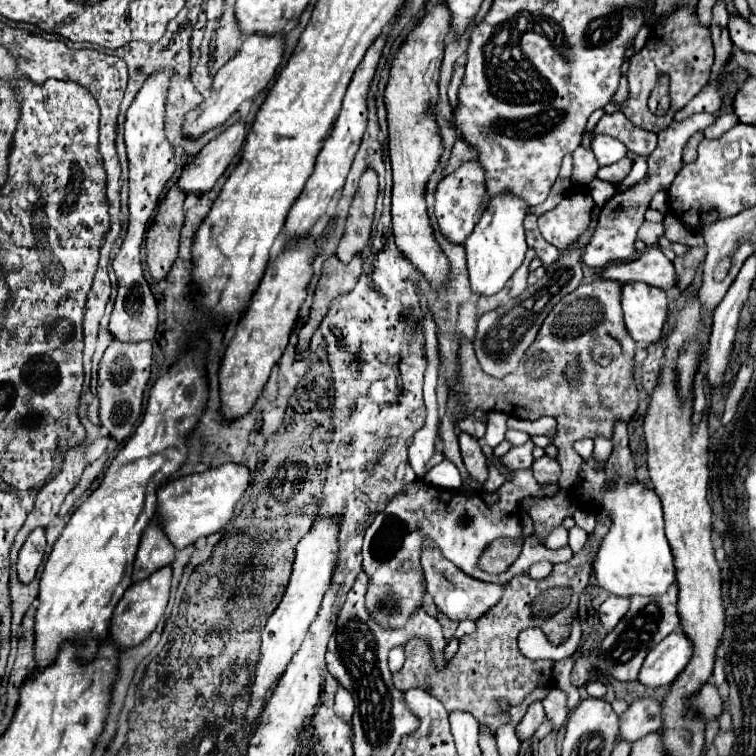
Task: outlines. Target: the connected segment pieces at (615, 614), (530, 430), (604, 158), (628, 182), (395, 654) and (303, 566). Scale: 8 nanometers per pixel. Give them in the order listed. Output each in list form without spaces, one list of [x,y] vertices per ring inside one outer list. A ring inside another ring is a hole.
[[[609,596],[599,608],[599,620],[607,630],[613,630],[613,626],[625,616],[627,610],[629,610],[629,598]]]
[[[509,416],[509,428],[515,428],[515,430],[523,430],[527,432],[529,436],[547,436],[547,438],[555,438],[557,434],[556,419],[551,416],[544,416],[539,420],[521,420],[521,418],[513,418]]]
[[[597,136],[597,140],[593,140],[593,152],[595,152],[595,158],[599,160],[601,168],[609,166],[629,154],[627,146],[621,144],[619,140],[613,140],[611,136]]]
[[[638,156],[634,162],[631,172],[628,176],[619,184],[620,191],[626,191],[637,184],[641,179],[644,178],[648,169],[646,158]]]
[[[404,646],[394,648],[389,653],[388,665],[392,673],[398,672],[405,662]]]
[[[327,516],[327,518],[315,520],[311,530],[297,544],[293,574],[287,584],[285,596],[283,596],[281,604],[277,606],[277,610],[269,616],[267,626],[263,628],[259,666],[257,666],[255,682],[253,682],[253,690],[251,690],[251,706],[247,710],[247,726],[259,718],[261,702],[271,696],[273,686],[283,676],[291,656],[299,650],[309,626],[313,624],[313,620],[319,614],[321,600],[331,586],[333,570],[337,566],[337,552],[339,552],[339,542],[337,542],[339,540],[339,524],[337,522],[339,522],[337,516]]]

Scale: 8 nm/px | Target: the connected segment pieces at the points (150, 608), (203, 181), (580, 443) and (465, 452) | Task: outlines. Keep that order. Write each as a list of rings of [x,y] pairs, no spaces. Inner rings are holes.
[[[163,566],[155,570],[149,578],[133,584],[125,596],[119,600],[113,618],[111,618],[111,636],[117,648],[129,648],[141,644],[157,626],[157,622],[163,618],[167,602],[169,602],[169,590],[171,590],[171,578],[173,578],[173,568]]]
[[[237,120],[233,126],[225,128],[217,138],[213,138],[205,148],[195,156],[191,164],[185,166],[179,186],[189,194],[203,194],[213,188],[217,178],[227,170],[235,154],[245,142],[245,122]]]
[[[591,438],[575,440],[575,442],[573,442],[573,450],[575,450],[583,460],[587,460],[587,458],[591,456],[591,452],[593,452],[593,440],[591,440]]]
[[[459,432],[459,446],[461,446],[461,456],[463,456],[467,472],[479,482],[485,482],[487,480],[487,460],[481,452],[479,440],[469,436],[467,432]]]

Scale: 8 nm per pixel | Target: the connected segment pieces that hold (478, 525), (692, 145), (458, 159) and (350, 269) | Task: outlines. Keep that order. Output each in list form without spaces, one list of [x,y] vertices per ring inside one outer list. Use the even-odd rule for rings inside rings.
[[[509,470],[509,472],[511,478],[499,490],[481,494],[465,494],[461,490],[439,490],[437,486],[413,480],[405,484],[403,490],[387,502],[385,510],[375,516],[373,524],[365,530],[363,570],[369,576],[365,608],[379,626],[387,630],[403,628],[407,618],[411,618],[411,614],[423,604],[427,582],[421,566],[421,550],[425,540],[431,540],[441,550],[441,554],[449,562],[453,562],[459,570],[463,570],[467,576],[473,576],[483,582],[507,584],[515,576],[527,574],[535,562],[549,560],[551,564],[561,564],[571,560],[573,552],[569,546],[549,550],[543,544],[539,544],[535,536],[527,536],[523,538],[523,550],[519,558],[503,574],[495,576],[481,572],[477,568],[477,558],[489,542],[493,542],[499,536],[509,536],[515,540],[521,538],[523,534],[519,520],[521,498],[533,496],[537,492],[541,492],[543,496],[545,486],[537,484],[531,470]],[[465,496],[471,496],[471,500],[467,500]]]
[[[702,132],[695,133],[689,138],[689,142],[687,142],[687,146],[685,146],[685,152],[683,152],[683,162],[695,160],[695,156],[697,156],[697,144],[703,139],[704,135]]]
[[[463,138],[457,140],[455,146],[453,146],[453,154],[449,158],[449,164],[447,164],[447,174],[451,174],[453,170],[457,170],[463,162],[473,160],[475,156],[477,156],[477,152],[475,152],[473,146],[469,146],[469,142],[465,142]]]
[[[331,256],[325,260],[323,264],[323,276],[315,288],[315,296],[313,296],[313,306],[311,306],[311,314],[309,320],[305,322],[305,326],[299,330],[299,342],[297,342],[297,350],[309,350],[311,346],[311,338],[313,334],[319,330],[329,304],[343,296],[349,294],[359,276],[361,276],[361,256],[355,256],[349,264],[341,264],[337,260],[337,256]]]

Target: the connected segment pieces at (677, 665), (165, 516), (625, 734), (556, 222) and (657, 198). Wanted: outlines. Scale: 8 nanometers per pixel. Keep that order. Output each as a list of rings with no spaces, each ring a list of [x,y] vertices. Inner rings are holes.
[[[683,630],[673,632],[647,654],[639,672],[639,682],[653,688],[671,684],[685,670],[691,656],[693,642],[689,636]]]
[[[223,464],[219,468],[209,468],[199,474],[189,474],[167,482],[159,490],[159,510],[157,518],[163,524],[167,538],[177,550],[197,542],[201,536],[219,532],[233,518],[237,502],[243,498],[245,490],[253,484],[253,472],[243,464]]]
[[[639,698],[621,714],[621,738],[635,742],[663,726],[663,708],[655,698]]]
[[[571,188],[563,202],[539,216],[539,230],[543,238],[559,252],[567,252],[589,230],[591,208],[593,198],[589,196],[587,188]]]
[[[657,192],[654,194],[651,203],[650,203],[650,208],[652,209],[657,209],[661,213],[667,214],[668,212],[668,197],[666,192]],[[665,197],[665,201],[664,201]]]

